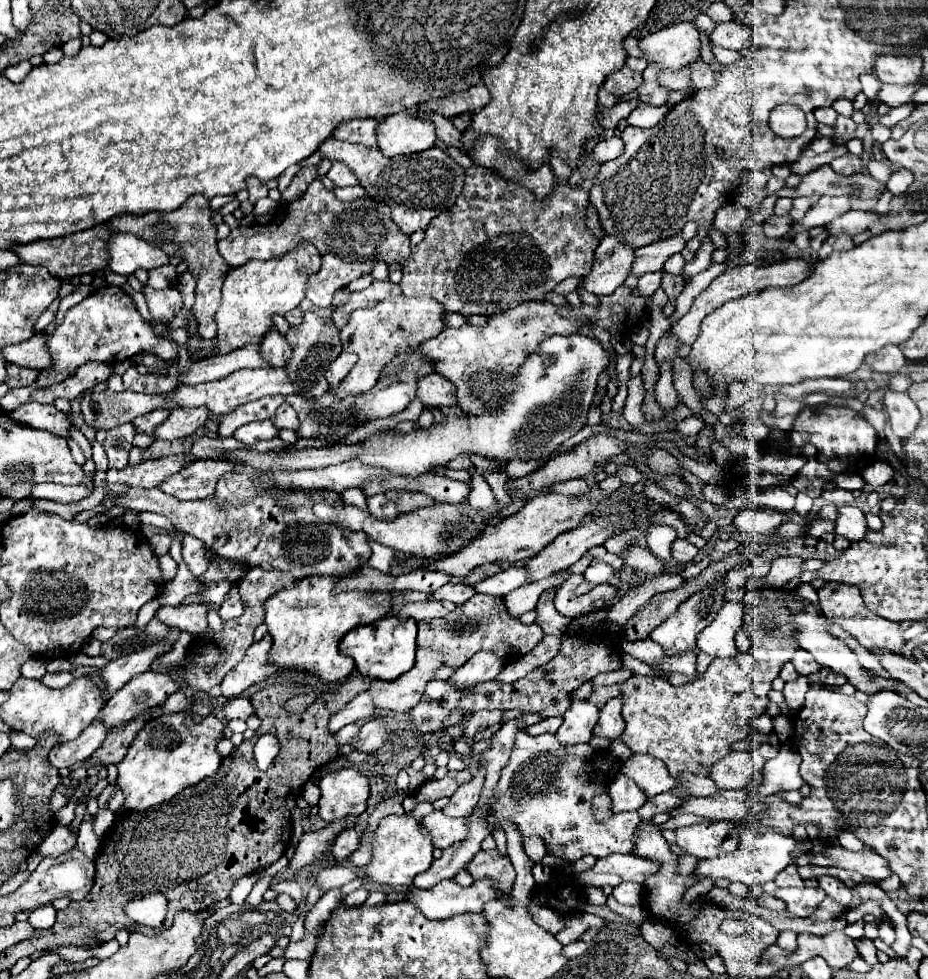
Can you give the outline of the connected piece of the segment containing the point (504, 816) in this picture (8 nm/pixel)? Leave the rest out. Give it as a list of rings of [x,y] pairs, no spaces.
[[[522,730],[516,734],[512,756],[488,802],[488,824],[492,830],[500,830],[502,820],[510,820],[512,824],[518,824],[522,840],[538,836],[544,840],[550,856],[568,862],[574,862],[586,854],[596,858],[614,852],[628,854],[634,848],[632,832],[640,822],[638,814],[612,814],[606,822],[594,820],[592,814],[592,798],[606,788],[608,780],[612,780],[618,770],[620,764],[610,750],[594,752],[592,756],[574,756],[556,734],[542,732],[540,736],[528,736]]]

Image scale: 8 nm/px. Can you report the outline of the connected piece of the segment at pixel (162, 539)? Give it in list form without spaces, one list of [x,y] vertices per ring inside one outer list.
[[[158,534],[150,538],[150,548],[156,556],[164,556],[170,550],[170,544],[172,544],[172,538],[168,534]]]

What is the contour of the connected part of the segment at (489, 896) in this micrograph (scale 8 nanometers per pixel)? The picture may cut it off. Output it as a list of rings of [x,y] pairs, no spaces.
[[[490,878],[476,880],[468,888],[454,880],[442,880],[442,884],[436,884],[430,890],[410,888],[408,900],[412,900],[426,918],[442,920],[462,912],[482,912],[484,904],[494,900],[498,892],[498,886]]]

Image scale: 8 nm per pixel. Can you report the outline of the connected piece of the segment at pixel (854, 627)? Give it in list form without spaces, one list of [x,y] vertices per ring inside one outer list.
[[[826,582],[820,590],[818,590],[818,598],[820,598],[820,608],[822,612],[838,626],[842,626],[852,638],[856,638],[860,642],[860,646],[864,646],[866,650],[890,650],[894,654],[902,652],[902,646],[906,644],[906,640],[902,638],[904,634],[904,626],[902,622],[892,622],[886,618],[880,618],[876,614],[872,614],[864,600],[862,594],[858,592],[858,588],[850,586],[850,584],[834,584],[834,582]]]

